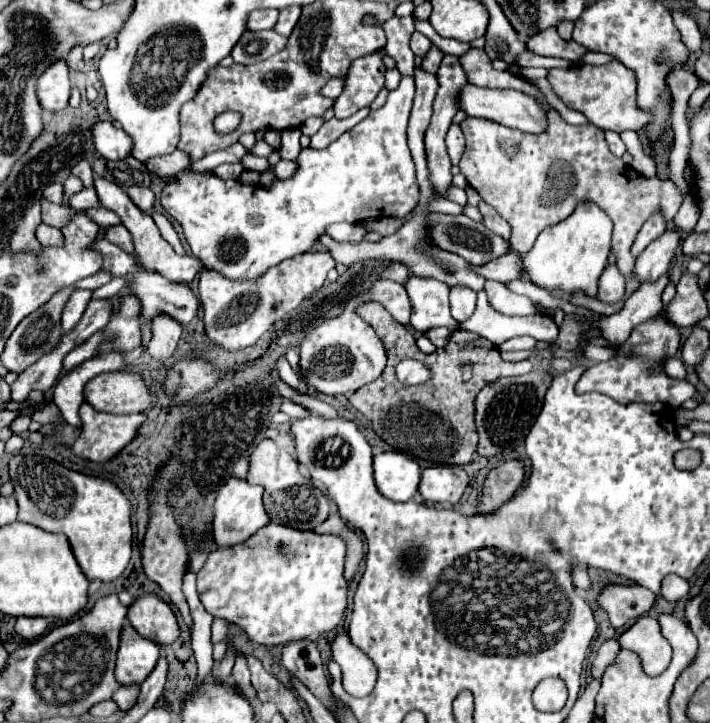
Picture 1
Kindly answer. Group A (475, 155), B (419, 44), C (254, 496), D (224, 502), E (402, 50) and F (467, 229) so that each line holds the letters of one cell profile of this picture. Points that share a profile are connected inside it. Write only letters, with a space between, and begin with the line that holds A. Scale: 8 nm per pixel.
A
B
C D
E
F

